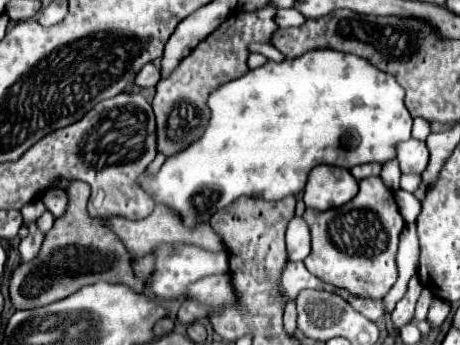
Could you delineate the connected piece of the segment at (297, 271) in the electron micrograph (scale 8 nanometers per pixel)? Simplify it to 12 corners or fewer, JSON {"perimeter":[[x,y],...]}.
{"perimeter":[[286,263],[282,287],[286,293],[326,287],[302,263]]}

